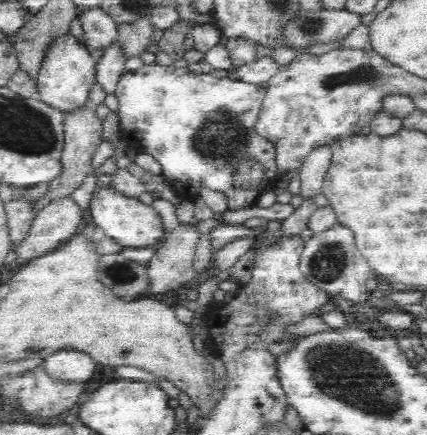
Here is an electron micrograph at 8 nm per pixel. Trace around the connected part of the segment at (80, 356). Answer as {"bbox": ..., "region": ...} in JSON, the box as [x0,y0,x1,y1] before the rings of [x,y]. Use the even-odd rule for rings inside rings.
{"bbox":[42,349,98,380],"region":[[[60,349],[42,362],[52,377],[65,380],[90,380],[98,368],[93,357],[80,349]]]}

